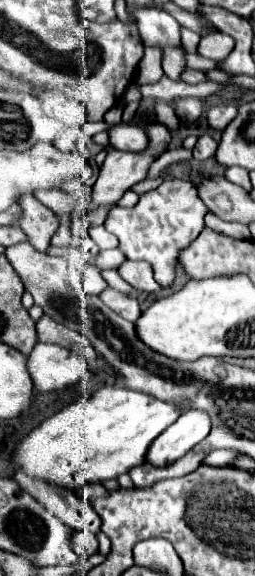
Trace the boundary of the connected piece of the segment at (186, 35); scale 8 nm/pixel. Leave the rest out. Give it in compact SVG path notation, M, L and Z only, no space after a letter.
M181 27L181 42L183 43L183 47L186 53L198 54L197 46L200 42L200 39L201 37L195 32Z

